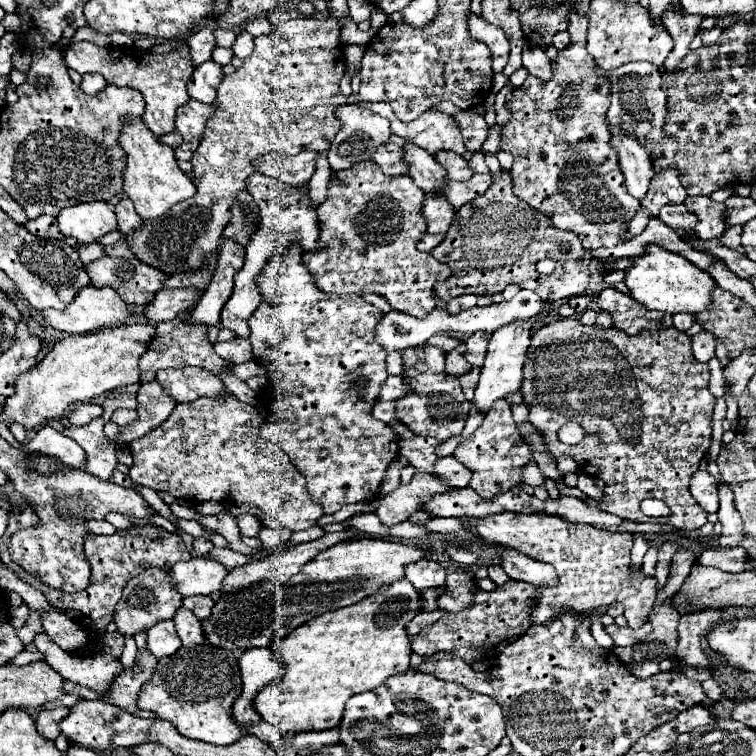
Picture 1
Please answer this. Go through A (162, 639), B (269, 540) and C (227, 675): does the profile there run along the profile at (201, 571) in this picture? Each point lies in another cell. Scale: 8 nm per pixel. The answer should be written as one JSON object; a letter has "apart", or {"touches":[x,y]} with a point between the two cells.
{"A":"apart","B":"apart","C":"apart"}

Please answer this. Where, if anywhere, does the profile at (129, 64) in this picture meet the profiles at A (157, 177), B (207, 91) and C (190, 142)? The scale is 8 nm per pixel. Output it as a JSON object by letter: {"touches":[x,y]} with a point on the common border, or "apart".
{"A":{"touches":[148,129]},"B":{"touches":[189,82]},"C":{"touches":[176,113]}}

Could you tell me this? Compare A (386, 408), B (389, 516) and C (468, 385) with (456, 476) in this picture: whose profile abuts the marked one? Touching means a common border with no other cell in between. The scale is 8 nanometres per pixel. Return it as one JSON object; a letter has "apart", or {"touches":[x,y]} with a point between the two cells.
{"A":"apart","B":{"touches":[443,481]},"C":"apart"}

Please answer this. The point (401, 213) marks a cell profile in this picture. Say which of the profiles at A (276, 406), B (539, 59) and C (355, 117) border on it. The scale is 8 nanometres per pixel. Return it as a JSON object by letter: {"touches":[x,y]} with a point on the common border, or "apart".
{"A":{"touches":[317,286]},"B":"apart","C":{"touches":[351,166]}}

